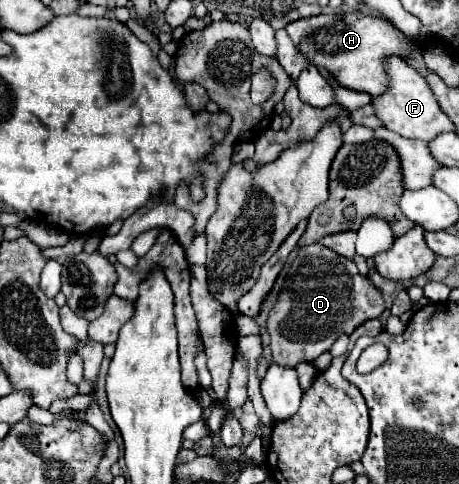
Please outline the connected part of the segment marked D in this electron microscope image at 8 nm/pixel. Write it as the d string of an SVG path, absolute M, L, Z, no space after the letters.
M321 243L301 247L289 265L287 277L283 279L281 291L267 317L273 359L293 367L305 359L315 361L321 353L331 349L337 333L351 335L351 331L363 323L363 315L369 317L369 297L383 295L371 281L359 275L351 259L339 257Z

